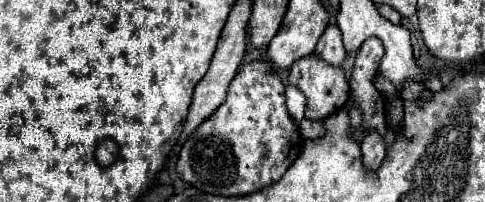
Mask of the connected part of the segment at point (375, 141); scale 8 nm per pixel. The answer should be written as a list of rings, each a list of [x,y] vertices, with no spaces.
[[[365,135],[361,141],[361,163],[365,167],[365,171],[377,173],[377,169],[381,167],[383,159],[385,159],[385,143],[381,135]]]

